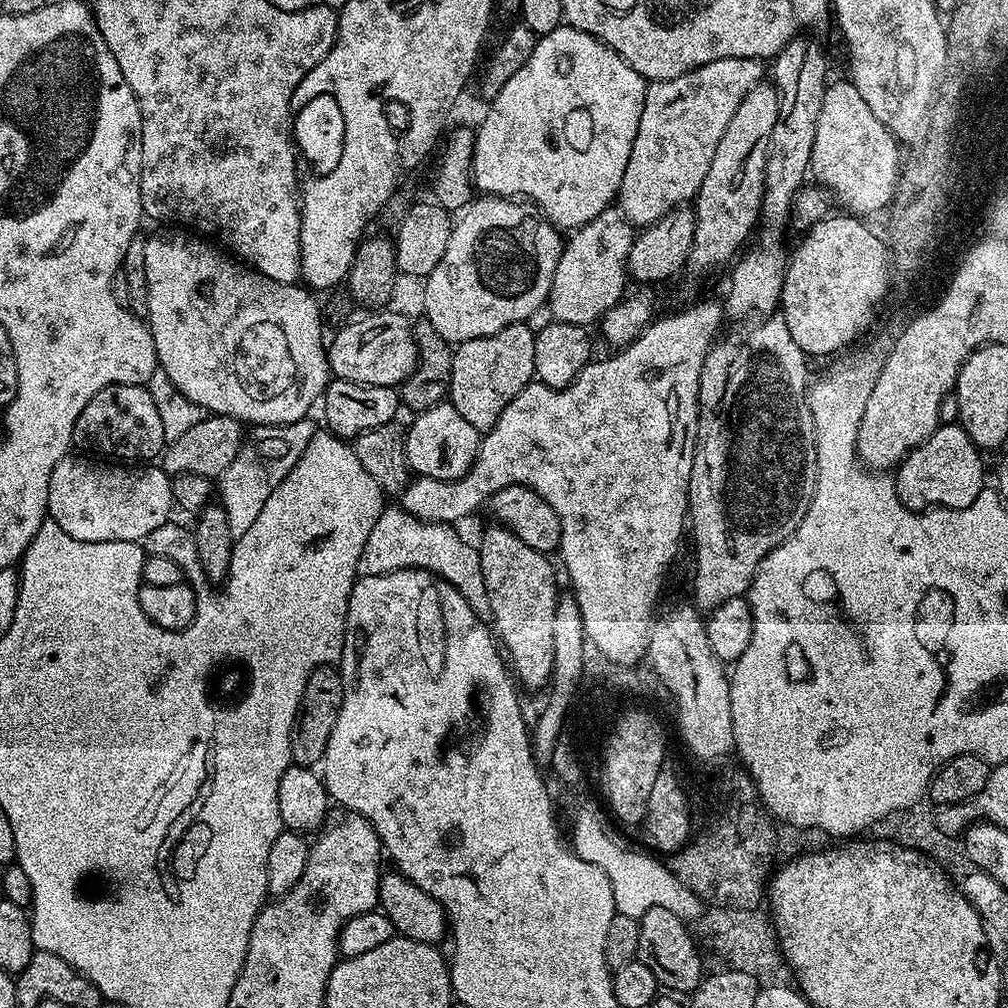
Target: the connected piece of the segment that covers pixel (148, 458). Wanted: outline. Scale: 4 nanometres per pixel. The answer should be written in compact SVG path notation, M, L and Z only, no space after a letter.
M111 384L98 390L98 394L94 394L90 402L86 402L86 410L78 414L72 442L81 453L95 454L112 462L152 462L166 447L162 434L162 418L158 418L158 406L154 406L154 398L143 384Z

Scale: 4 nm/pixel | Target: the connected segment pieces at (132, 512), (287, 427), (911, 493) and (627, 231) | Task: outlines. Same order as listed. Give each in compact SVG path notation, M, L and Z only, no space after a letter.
M69 454L59 460L50 478L47 504L49 517L62 527L63 532L84 542L143 541L152 530L169 521L174 508L171 477L163 467L115 464L80 454Z
M305 418L293 424L281 424L279 426L260 426L256 432L247 437L241 444L234 462L224 471L218 480L219 503L226 510L226 519L230 522L230 534L235 538L246 534L251 524L258 519L262 506L266 506L266 500L270 494L294 470L298 458L310 446L310 442L317 435L316 428L311 424L311 419Z
M959 423L940 424L926 438L926 442L919 444L914 451L908 453L900 461L894 472L896 482L896 493L901 502L906 507L913 510L927 510L933 506L948 506L953 502L972 502L976 497L985 491L984 488L984 460L981 449L976 447L976 443L966 434L966 430L961 428Z
M610 206L569 236L572 237L567 237L564 252L554 270L546 308L552 311L552 320L592 326L626 295L624 283L630 280L628 255L632 249L634 225L620 213L619 207Z

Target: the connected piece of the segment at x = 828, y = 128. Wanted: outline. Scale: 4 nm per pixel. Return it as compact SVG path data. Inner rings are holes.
M847 79L829 83L826 94L822 98L822 114L818 114L818 134L814 134L814 146L812 147L811 175L816 176L815 183L821 188L828 189L833 197L836 196L845 204L851 215L868 218L871 212L879 208L887 209L896 194L896 184L899 182L900 164L902 152L898 147L898 141L874 113L870 106L858 94L858 90Z

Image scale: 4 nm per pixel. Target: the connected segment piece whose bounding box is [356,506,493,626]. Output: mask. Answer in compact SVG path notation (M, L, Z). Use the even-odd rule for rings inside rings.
M402 506L385 507L362 548L356 573L359 577L374 577L410 567L425 569L450 582L450 586L466 598L475 616L483 624L493 625L493 610L482 575L480 551L474 544L464 540L456 530L451 524L428 523L418 519Z

